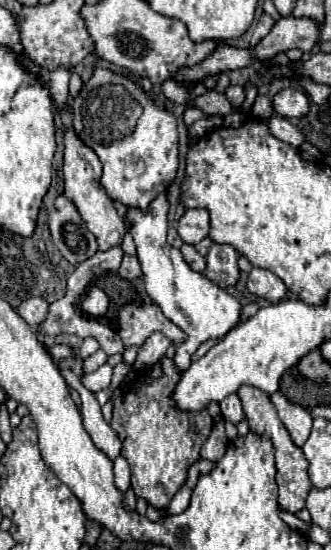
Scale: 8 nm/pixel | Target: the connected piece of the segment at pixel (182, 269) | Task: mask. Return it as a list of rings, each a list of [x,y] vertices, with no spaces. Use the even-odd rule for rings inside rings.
[[[162,193],[150,203],[148,213],[142,213],[138,209],[128,211],[128,221],[130,221],[128,231],[132,233],[138,249],[146,293],[172,323],[176,323],[184,333],[188,333],[186,343],[176,347],[176,355],[172,359],[180,371],[186,371],[190,367],[190,355],[198,349],[200,343],[204,343],[206,339],[220,339],[238,325],[242,307],[232,295],[214,285],[202,273],[192,271],[188,263],[182,259],[182,253],[166,243],[166,229],[168,229],[166,215],[168,215],[168,201],[166,193]]]

